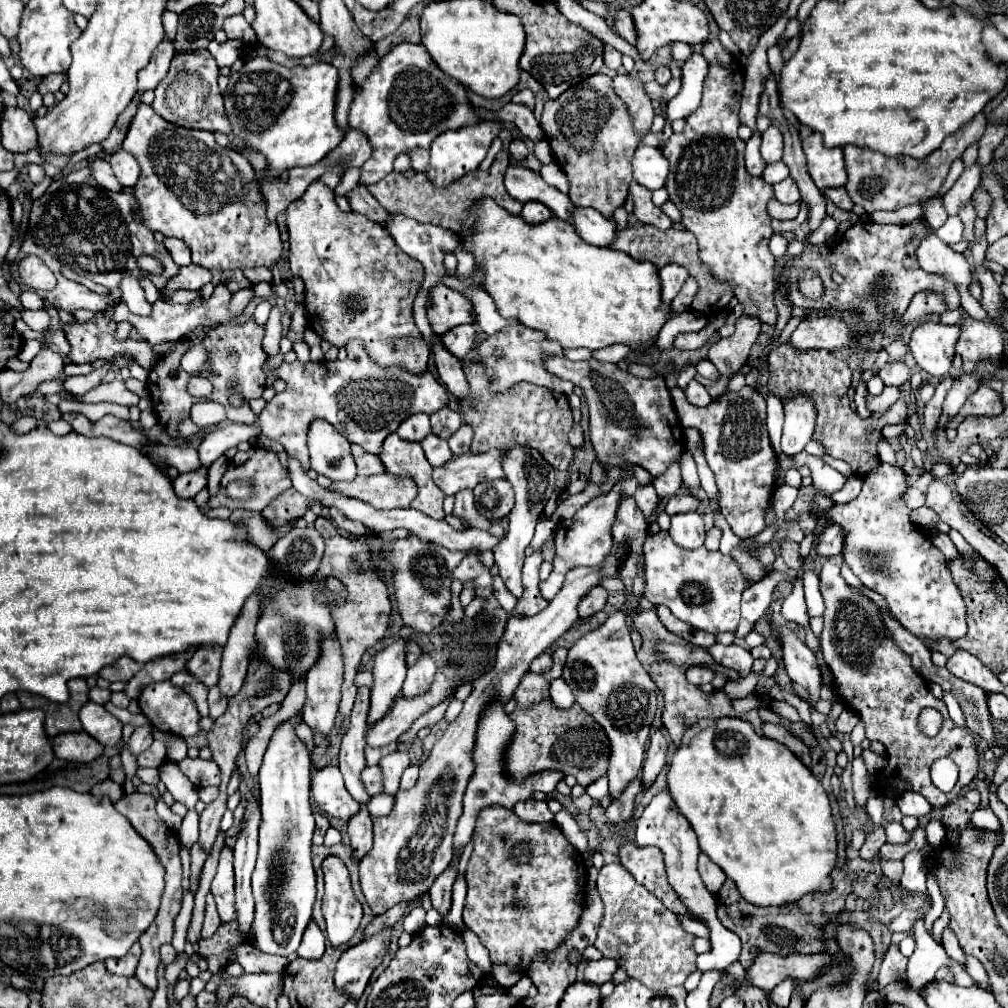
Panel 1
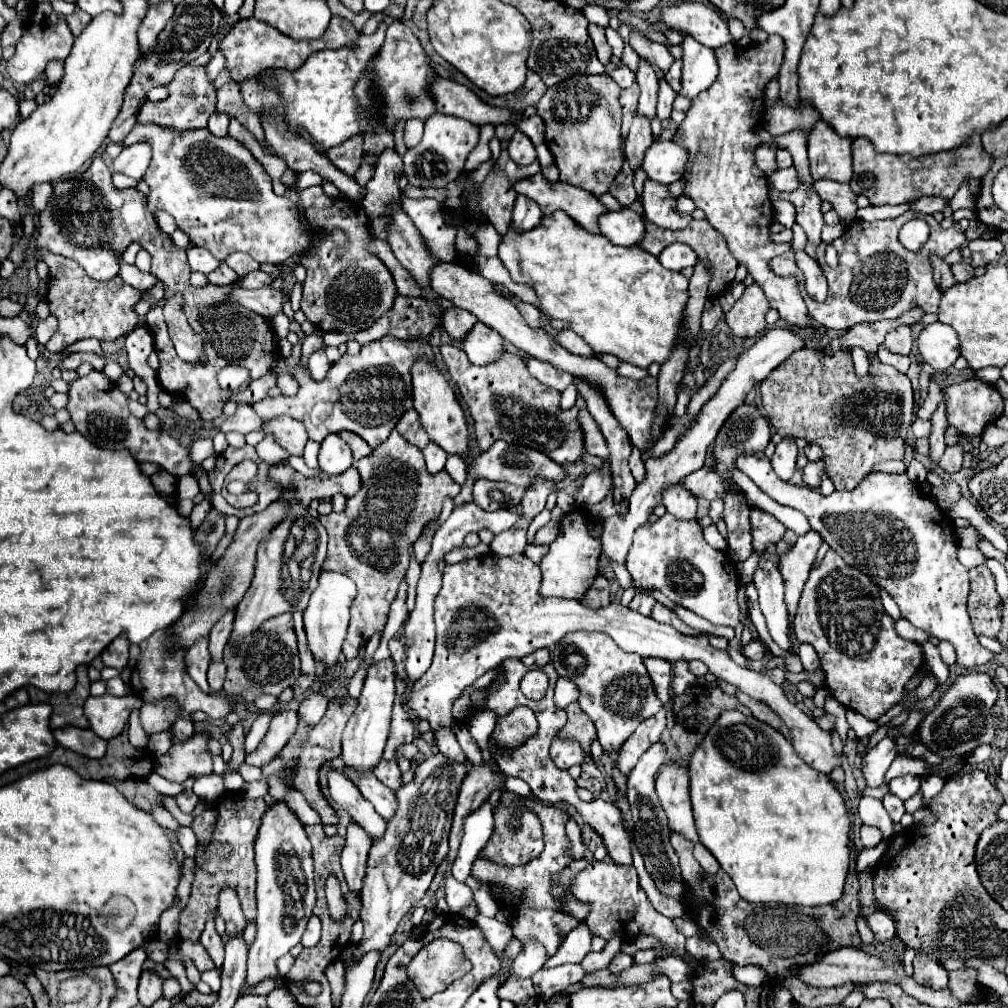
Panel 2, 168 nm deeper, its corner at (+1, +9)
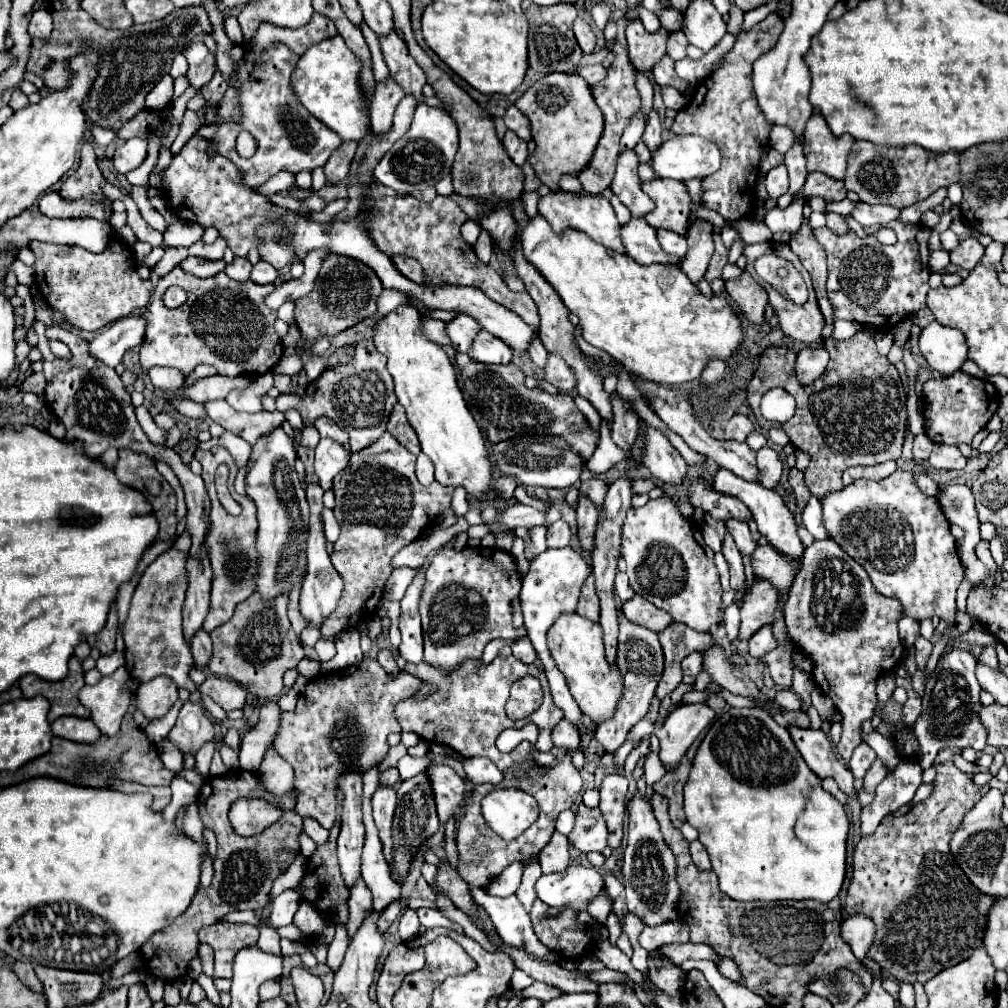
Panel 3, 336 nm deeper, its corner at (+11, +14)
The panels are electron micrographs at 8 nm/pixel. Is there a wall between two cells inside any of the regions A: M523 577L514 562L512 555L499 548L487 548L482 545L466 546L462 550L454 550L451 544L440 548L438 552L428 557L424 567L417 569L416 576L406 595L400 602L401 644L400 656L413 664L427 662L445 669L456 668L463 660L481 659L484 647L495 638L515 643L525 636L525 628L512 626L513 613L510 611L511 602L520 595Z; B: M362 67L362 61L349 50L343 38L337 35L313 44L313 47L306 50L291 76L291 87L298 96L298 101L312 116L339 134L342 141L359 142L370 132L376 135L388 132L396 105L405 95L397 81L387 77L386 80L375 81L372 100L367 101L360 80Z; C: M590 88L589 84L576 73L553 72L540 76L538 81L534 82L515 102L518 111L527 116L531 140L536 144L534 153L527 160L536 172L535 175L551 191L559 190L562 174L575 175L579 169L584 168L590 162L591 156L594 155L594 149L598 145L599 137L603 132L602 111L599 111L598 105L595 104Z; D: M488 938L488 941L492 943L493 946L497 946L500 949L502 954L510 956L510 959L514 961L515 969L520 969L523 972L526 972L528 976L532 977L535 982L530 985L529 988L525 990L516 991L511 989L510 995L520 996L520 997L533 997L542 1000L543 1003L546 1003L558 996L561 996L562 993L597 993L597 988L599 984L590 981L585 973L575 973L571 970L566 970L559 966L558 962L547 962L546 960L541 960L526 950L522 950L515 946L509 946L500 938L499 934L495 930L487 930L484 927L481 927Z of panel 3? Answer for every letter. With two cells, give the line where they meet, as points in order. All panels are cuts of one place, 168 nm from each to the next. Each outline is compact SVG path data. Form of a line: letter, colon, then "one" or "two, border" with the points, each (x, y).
A: two, border (424, 567), (424, 582), (418, 601), (423, 660)
B: two, border (369, 101), (367, 112), (370, 121), (370, 131)
C: one
D: two, border (535, 981), (544, 981), (563, 992)

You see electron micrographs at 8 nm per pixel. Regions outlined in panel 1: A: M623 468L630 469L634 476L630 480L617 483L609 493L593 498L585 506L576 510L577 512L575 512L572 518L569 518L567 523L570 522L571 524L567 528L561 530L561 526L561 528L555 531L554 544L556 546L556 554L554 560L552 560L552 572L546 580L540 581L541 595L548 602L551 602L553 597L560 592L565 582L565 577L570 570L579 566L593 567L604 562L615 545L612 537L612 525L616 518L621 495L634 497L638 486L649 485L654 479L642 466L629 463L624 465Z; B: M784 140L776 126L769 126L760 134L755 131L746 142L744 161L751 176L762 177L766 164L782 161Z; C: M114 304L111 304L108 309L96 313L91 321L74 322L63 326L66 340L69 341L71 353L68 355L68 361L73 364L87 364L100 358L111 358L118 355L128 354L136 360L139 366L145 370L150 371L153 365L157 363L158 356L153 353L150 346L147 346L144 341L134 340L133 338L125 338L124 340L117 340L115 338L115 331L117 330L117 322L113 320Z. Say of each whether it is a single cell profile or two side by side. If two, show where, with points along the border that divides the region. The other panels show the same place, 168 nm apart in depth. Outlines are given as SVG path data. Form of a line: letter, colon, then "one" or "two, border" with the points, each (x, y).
A: one
B: two, border (761, 134), (759, 150), (762, 159), (766, 163)
C: one

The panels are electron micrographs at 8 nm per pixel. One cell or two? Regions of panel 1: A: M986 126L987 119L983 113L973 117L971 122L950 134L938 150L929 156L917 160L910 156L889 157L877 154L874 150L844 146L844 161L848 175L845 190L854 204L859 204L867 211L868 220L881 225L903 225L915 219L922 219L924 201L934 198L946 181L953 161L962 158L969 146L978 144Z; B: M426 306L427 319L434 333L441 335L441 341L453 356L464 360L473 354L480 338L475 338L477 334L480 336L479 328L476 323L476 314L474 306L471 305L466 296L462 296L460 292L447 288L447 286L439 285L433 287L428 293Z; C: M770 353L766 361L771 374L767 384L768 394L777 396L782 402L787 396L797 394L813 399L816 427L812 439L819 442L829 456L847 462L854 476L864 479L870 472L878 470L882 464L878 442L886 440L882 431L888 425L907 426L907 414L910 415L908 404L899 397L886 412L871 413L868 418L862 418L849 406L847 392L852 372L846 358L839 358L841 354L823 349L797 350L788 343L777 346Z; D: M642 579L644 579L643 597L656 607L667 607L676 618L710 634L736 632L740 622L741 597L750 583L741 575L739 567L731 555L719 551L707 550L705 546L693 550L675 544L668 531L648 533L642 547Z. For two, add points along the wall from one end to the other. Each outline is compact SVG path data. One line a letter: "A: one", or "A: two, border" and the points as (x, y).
A: two, border (923, 203), (910, 203), (899, 209), (875, 210), (868, 216)
B: two, border (474, 324), (462, 323), (454, 325), (441, 335)
C: one
D: one

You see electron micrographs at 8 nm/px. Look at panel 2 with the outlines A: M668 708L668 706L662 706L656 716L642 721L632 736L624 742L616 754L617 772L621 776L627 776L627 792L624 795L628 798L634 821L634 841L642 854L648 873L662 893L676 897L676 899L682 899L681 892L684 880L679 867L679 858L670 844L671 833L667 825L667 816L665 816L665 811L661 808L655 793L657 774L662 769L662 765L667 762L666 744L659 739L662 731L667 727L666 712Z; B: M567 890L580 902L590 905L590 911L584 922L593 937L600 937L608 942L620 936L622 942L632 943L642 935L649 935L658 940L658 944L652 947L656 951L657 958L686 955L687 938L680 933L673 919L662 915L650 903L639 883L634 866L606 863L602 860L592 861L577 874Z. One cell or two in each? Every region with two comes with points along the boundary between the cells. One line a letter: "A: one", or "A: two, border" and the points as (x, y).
A: two, border (658, 740), (638, 758), (631, 771), (626, 775)
B: one

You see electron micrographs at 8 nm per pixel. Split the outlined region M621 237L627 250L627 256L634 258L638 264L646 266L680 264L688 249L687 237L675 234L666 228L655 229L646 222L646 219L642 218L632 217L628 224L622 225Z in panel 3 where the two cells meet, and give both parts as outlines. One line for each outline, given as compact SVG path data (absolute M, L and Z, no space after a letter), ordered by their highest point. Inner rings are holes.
M634 218L622 225L621 237L627 256L634 258L638 264L680 264L683 257L664 252L657 237L657 229L650 226L646 219Z
M657 228L657 237L664 252L681 257L685 256L688 249L687 237L675 234L666 228Z

